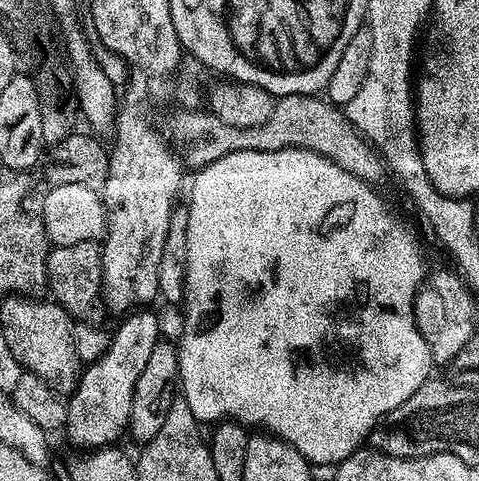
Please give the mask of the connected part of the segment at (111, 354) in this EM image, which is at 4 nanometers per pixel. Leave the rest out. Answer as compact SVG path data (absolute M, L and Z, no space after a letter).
M135 310L125 317L126 320L118 329L113 329L110 346L103 356L96 362L85 365L82 376L78 379L78 386L69 393L66 405L66 427L64 436L82 450L97 450L108 448L119 443L121 436L127 435L130 427L130 411L132 410L132 394L136 390L136 378L144 370L144 365L152 355L152 350L160 342L158 336L158 320L150 310Z

